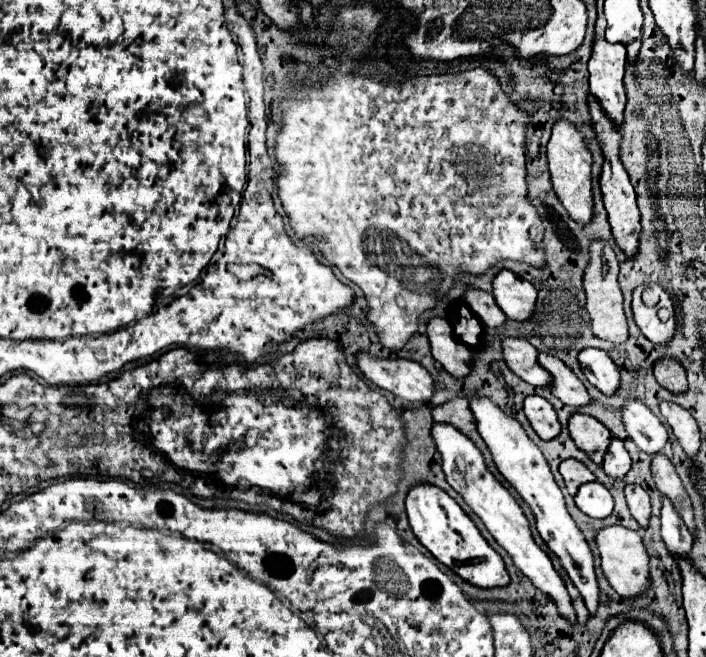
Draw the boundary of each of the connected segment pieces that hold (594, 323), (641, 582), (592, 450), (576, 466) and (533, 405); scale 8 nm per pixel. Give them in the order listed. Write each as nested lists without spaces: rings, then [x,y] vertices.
[[[592,240],[590,242],[590,262],[584,268],[584,292],[586,292],[586,310],[590,316],[590,328],[592,332],[608,340],[612,344],[620,344],[628,338],[628,326],[626,326],[626,316],[622,310],[622,292],[618,288],[618,260],[616,252],[610,242],[606,240]]]
[[[606,526],[596,534],[596,546],[600,552],[600,568],[610,586],[624,598],[638,596],[648,588],[648,554],[642,546],[642,536],[624,526]]]
[[[576,412],[568,420],[568,432],[580,450],[584,450],[596,464],[602,464],[610,440],[610,430],[600,420]]]
[[[568,458],[568,460],[564,460],[564,462],[560,464],[560,474],[562,474],[562,478],[564,478],[564,482],[566,482],[566,488],[568,488],[568,492],[570,492],[572,496],[578,492],[578,488],[580,488],[584,482],[596,480],[596,476],[594,476],[584,464],[580,464],[580,462],[574,460],[574,458]]]
[[[538,394],[526,396],[524,414],[542,440],[552,440],[556,436],[556,432],[560,432],[560,422],[556,418],[556,412],[546,398],[542,398]]]

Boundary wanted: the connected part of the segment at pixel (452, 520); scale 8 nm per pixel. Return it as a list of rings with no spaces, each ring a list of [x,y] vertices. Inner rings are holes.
[[[420,482],[412,486],[406,494],[406,514],[412,532],[420,540],[420,544],[442,564],[446,564],[452,572],[460,578],[468,580],[470,584],[492,588],[508,584],[508,572],[504,568],[504,560],[498,552],[484,540],[476,524],[466,516],[466,512],[438,486],[428,482]]]

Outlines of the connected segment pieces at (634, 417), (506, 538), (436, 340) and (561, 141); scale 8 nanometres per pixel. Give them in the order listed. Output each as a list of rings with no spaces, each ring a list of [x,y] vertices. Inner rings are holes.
[[[628,398],[620,412],[628,436],[634,440],[634,444],[640,450],[644,450],[646,454],[662,452],[668,440],[668,432],[644,402],[636,398]]]
[[[434,424],[432,440],[442,456],[442,470],[446,474],[446,482],[464,498],[464,502],[472,508],[472,512],[484,522],[484,526],[490,530],[496,542],[510,554],[516,568],[524,576],[528,576],[536,588],[540,588],[546,596],[550,596],[558,604],[558,610],[562,616],[566,616],[568,620],[574,620],[576,612],[570,604],[570,596],[566,592],[562,578],[556,574],[548,554],[536,546],[522,508],[516,504],[512,494],[486,468],[482,452],[474,446],[474,442],[468,436],[464,436],[452,424]]]
[[[434,316],[426,324],[426,336],[432,348],[432,356],[446,368],[452,376],[462,378],[472,368],[472,350],[462,340],[456,340],[456,334],[448,320]]]
[[[558,120],[552,128],[552,138],[548,142],[548,164],[550,164],[554,192],[558,194],[568,214],[576,222],[582,224],[588,222],[592,216],[592,176],[590,176],[592,156],[588,148],[584,148],[584,138],[580,136],[580,132],[576,132],[574,124],[570,124],[568,120]]]

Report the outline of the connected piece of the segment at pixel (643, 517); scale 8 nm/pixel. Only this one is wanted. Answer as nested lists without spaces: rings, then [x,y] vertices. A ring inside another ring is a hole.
[[[626,484],[624,494],[626,494],[626,502],[628,502],[628,508],[630,508],[632,516],[638,520],[638,524],[642,528],[646,528],[648,526],[648,516],[650,516],[650,496],[648,496],[648,492],[642,486]]]

